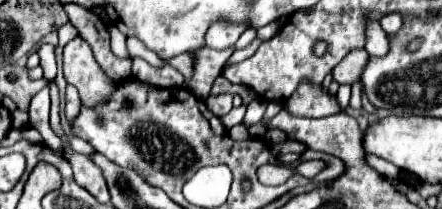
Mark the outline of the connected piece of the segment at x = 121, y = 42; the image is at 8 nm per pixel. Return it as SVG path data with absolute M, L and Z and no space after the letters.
M113 26L113 28L111 28L111 50L113 50L113 54L115 54L117 58L131 58L129 52L127 52L125 40L127 40L127 36L121 34L121 32Z

